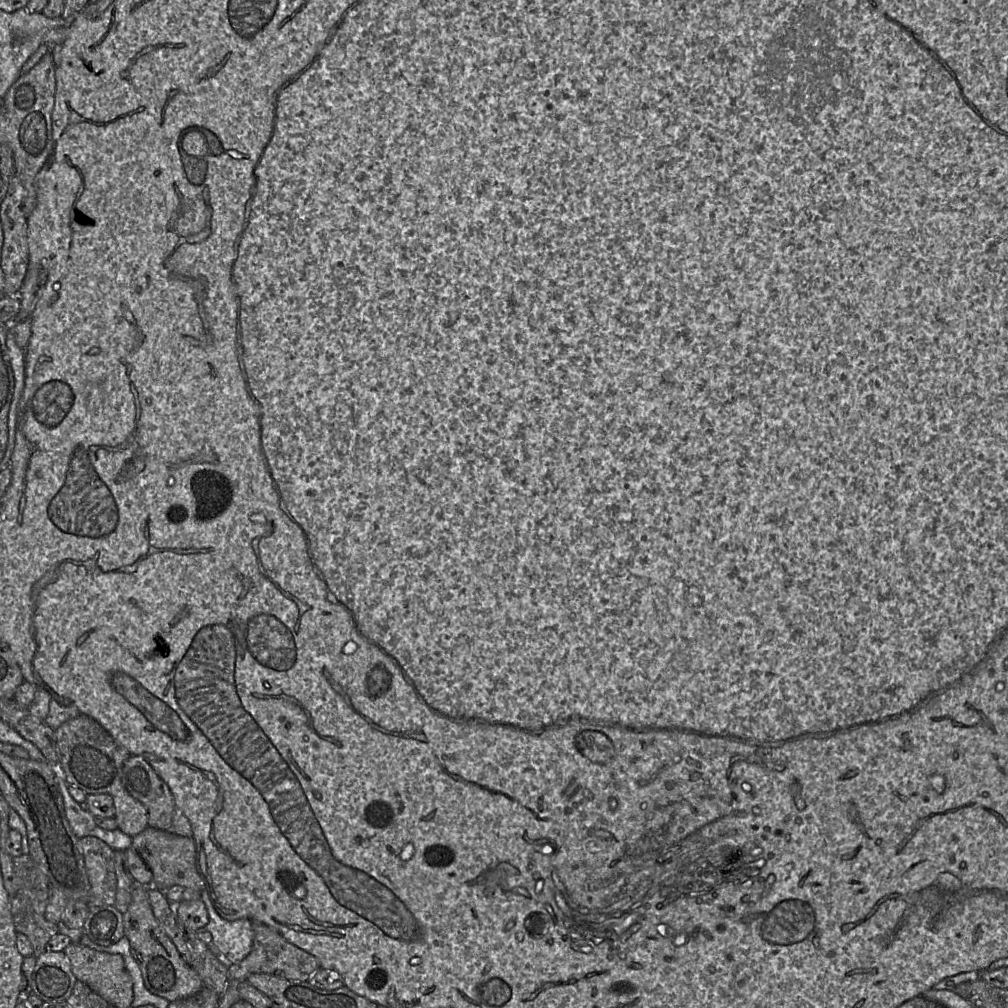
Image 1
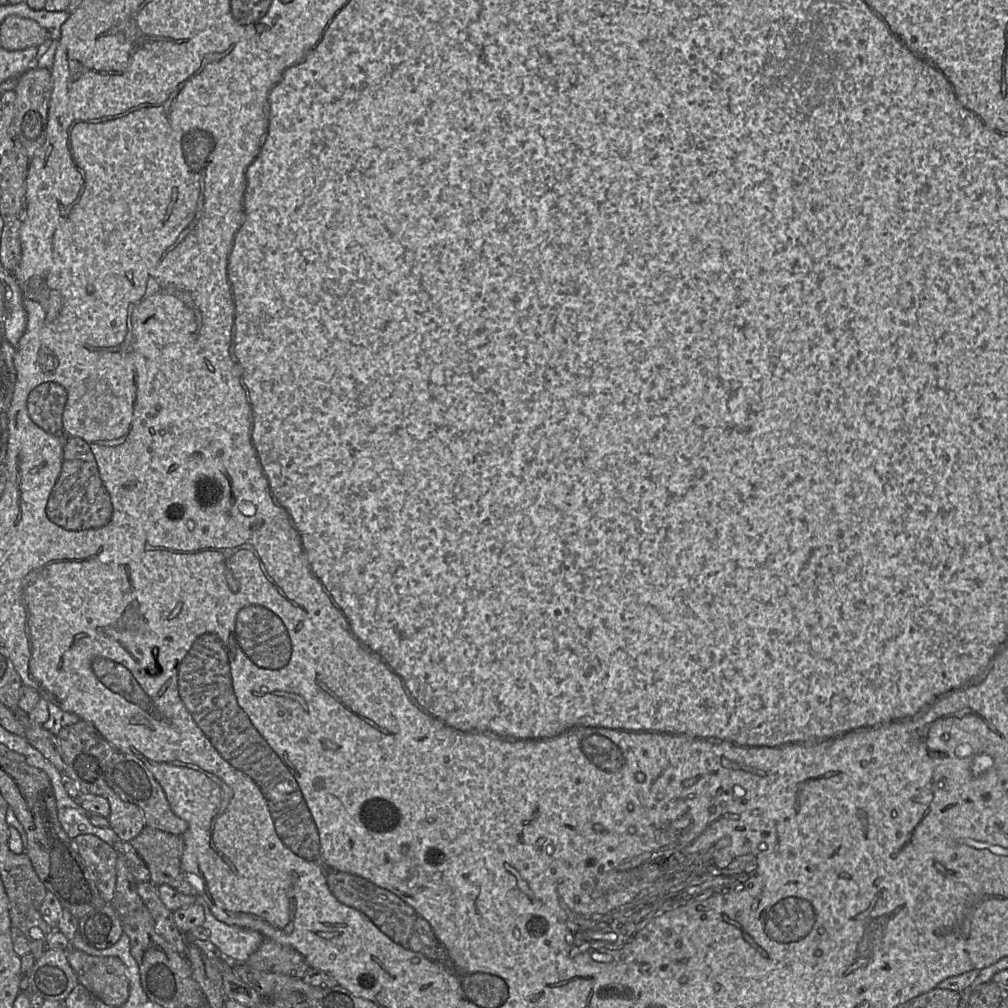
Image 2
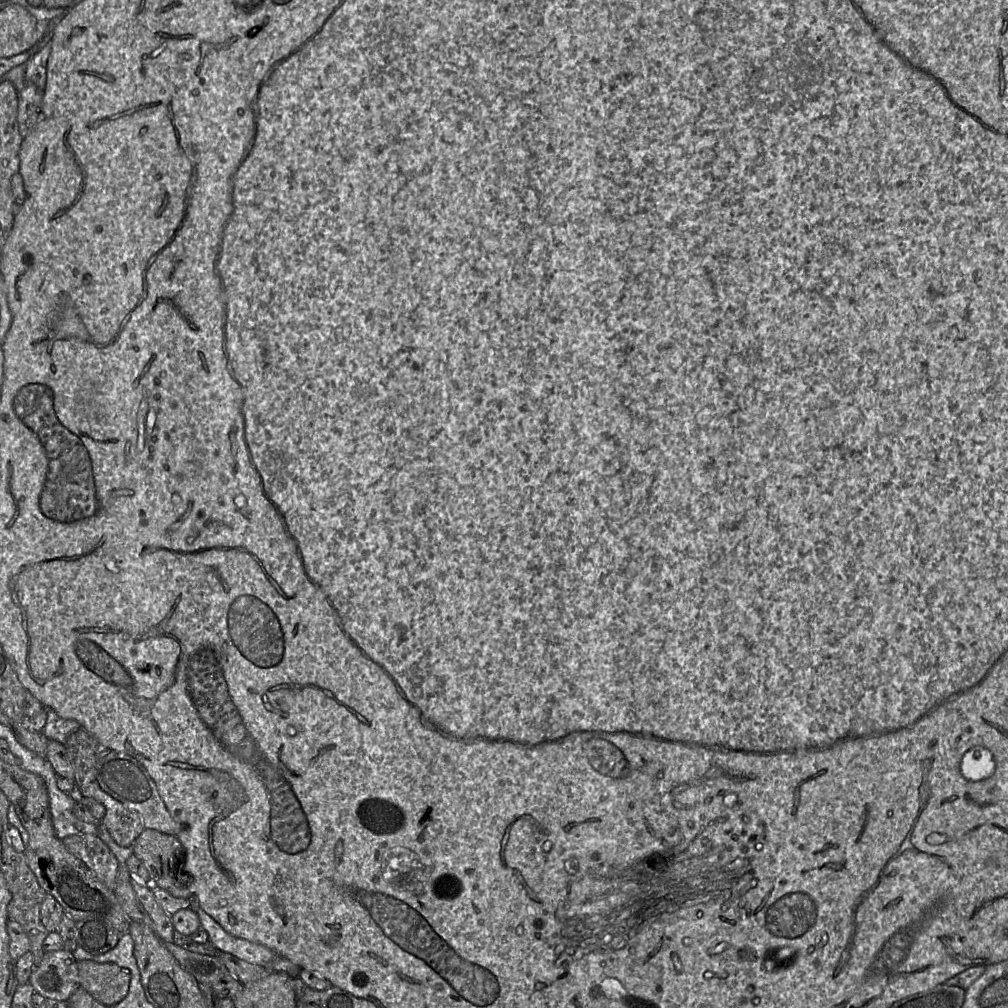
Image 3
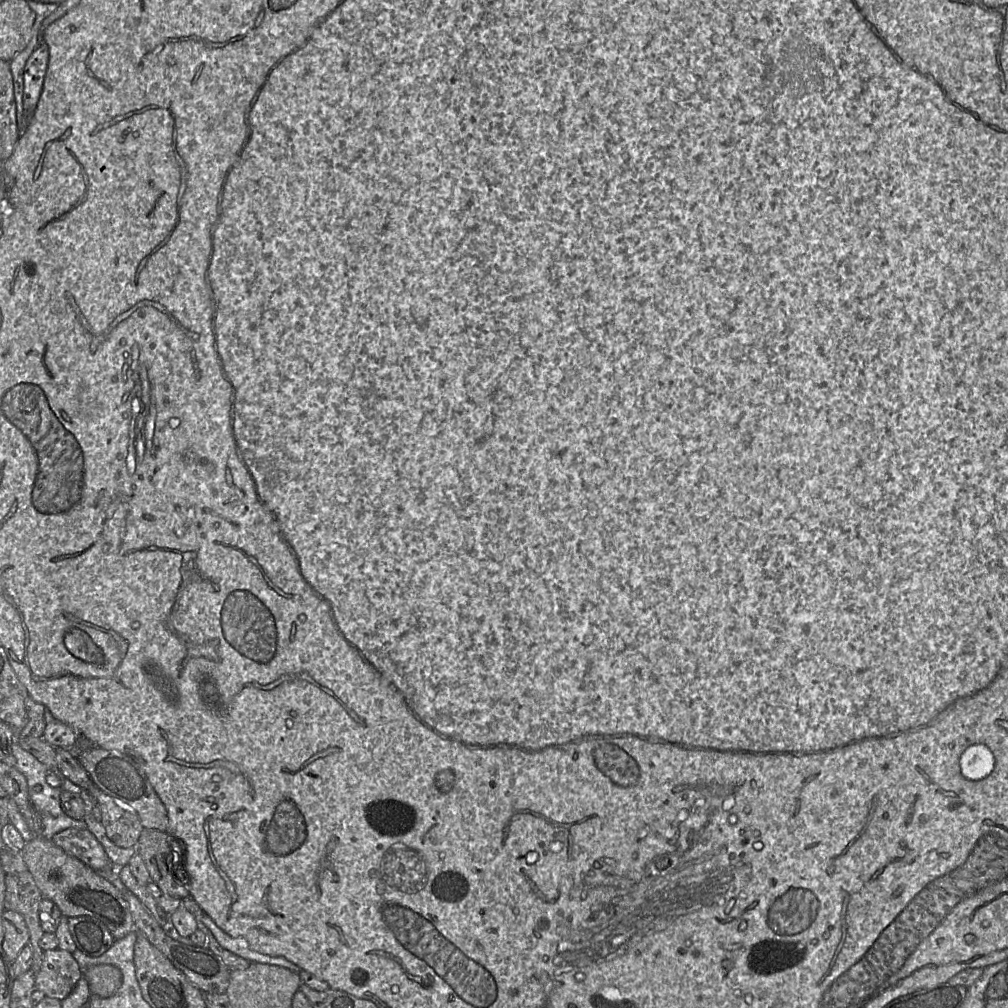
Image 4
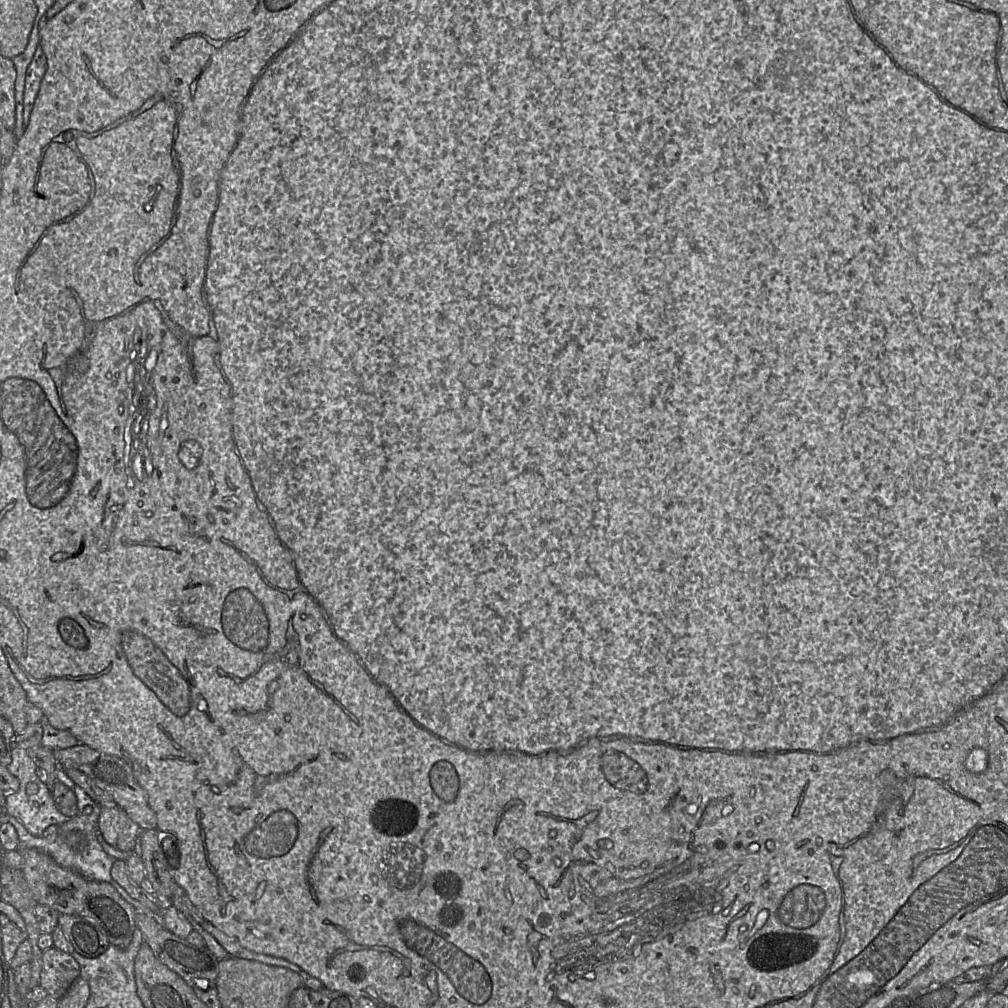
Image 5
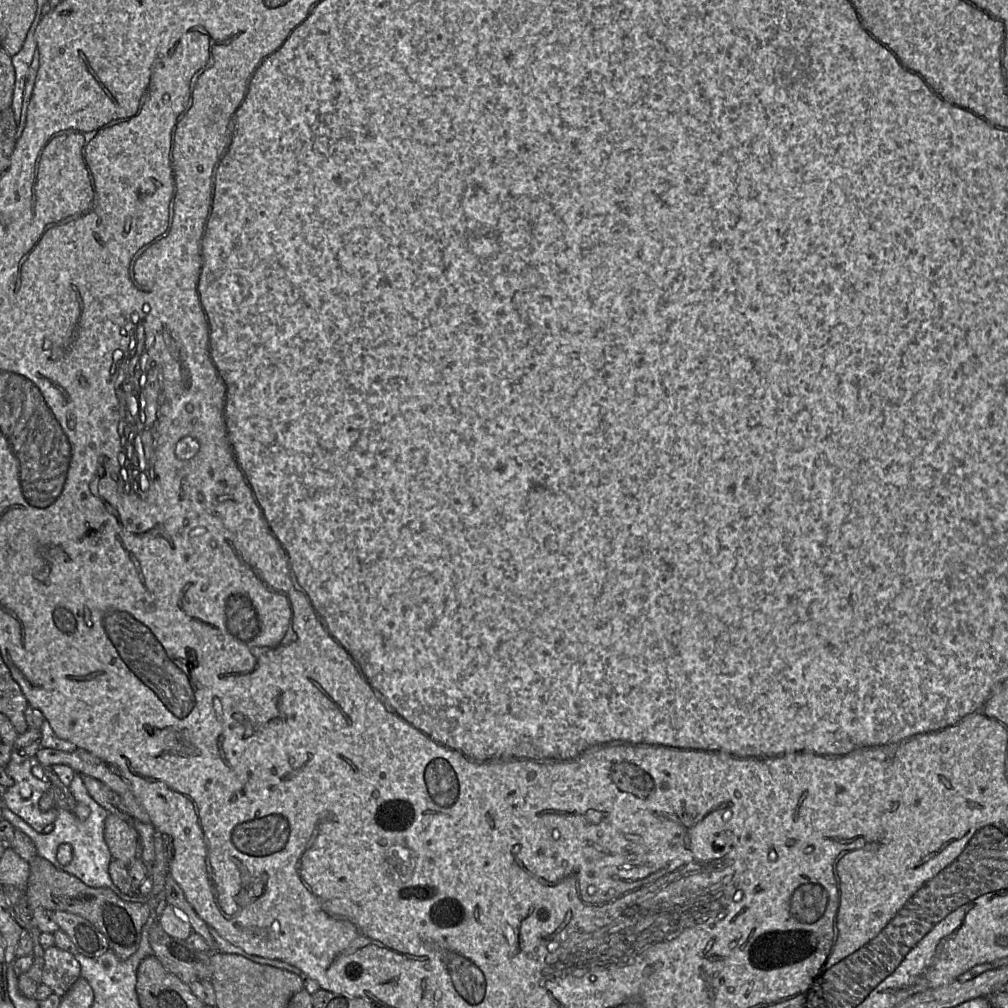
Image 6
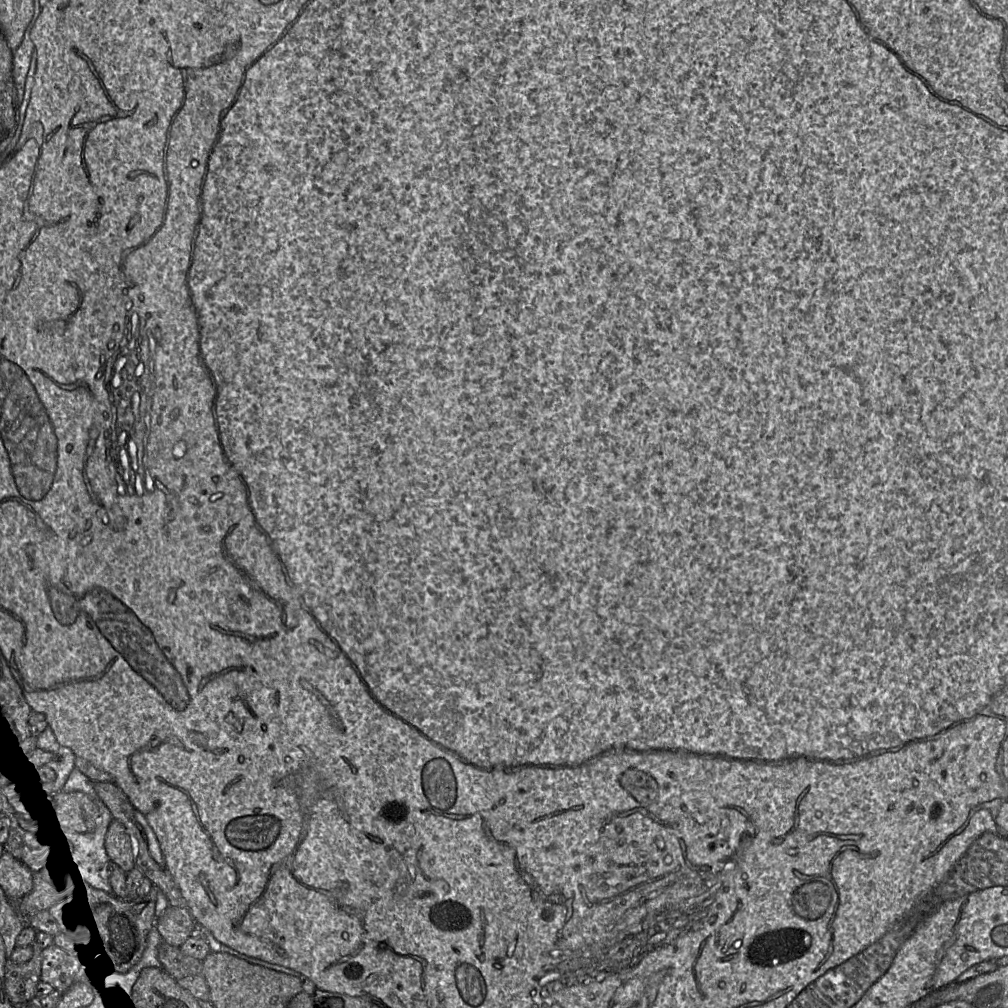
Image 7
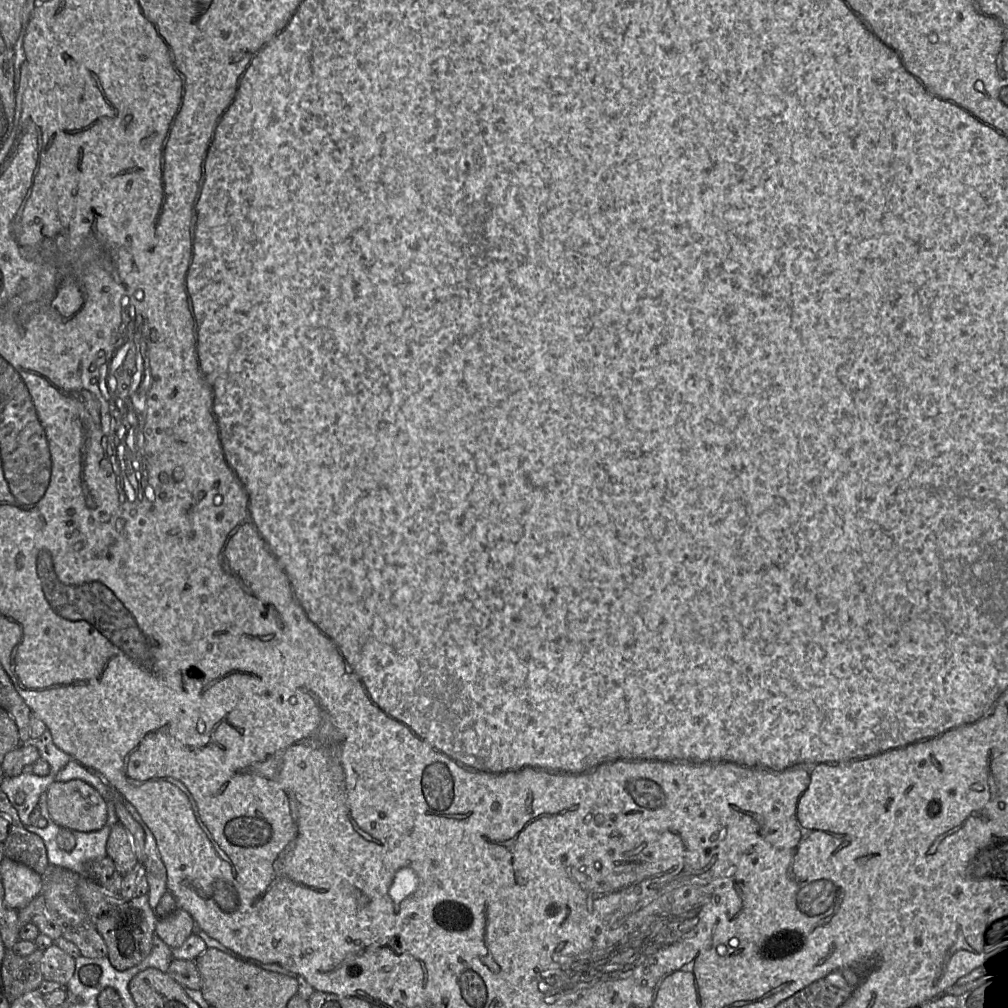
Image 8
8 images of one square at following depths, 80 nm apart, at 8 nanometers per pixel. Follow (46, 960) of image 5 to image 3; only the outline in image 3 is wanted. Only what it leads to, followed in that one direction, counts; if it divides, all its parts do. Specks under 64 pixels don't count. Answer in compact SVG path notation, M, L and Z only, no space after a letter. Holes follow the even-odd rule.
M65 949L44 952L28 982L44 998L67 1002L80 987L77 961L72 952Z

